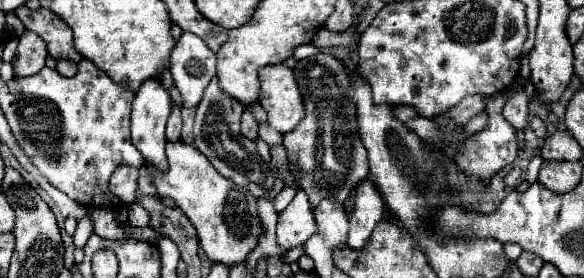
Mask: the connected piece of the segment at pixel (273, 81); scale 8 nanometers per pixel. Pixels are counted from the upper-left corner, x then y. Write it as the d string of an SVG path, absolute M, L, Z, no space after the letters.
M277 64L259 72L263 100L261 106L269 116L269 126L281 134L293 130L305 118L305 106L295 82L293 70Z

